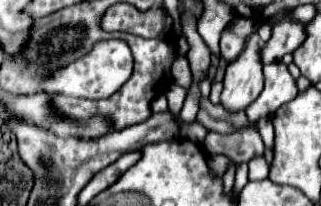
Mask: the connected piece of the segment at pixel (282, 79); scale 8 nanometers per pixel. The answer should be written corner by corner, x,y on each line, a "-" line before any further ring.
273,62
273,64
263,66
263,74
265,74
265,88
261,90
257,100
253,104
249,104
249,108
245,110
245,114
251,122
273,116
273,112
281,104
285,104
297,96
295,80
283,62

